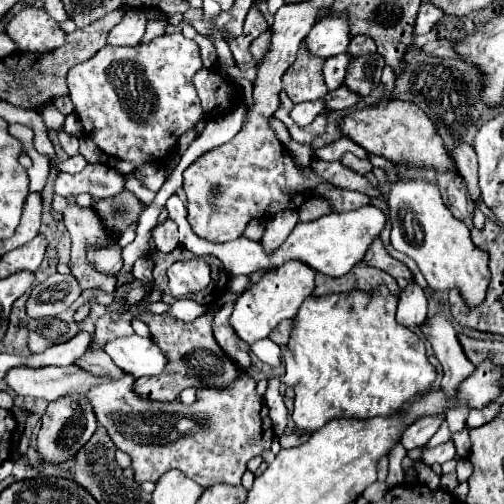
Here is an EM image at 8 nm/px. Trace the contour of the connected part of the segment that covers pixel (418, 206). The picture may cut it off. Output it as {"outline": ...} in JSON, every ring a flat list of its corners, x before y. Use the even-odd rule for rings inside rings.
{"outline":[[423,178,395,180,391,182,387,206,393,226,391,246,417,262,427,284,435,290,459,288,461,296,469,304,483,302,483,294,489,282,487,252,473,246,471,234,463,222,455,222,455,218,451,218,449,210,441,202,437,184]]}

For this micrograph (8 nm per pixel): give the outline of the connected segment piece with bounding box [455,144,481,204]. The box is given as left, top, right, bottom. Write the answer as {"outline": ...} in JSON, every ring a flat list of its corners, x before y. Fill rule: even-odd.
{"outline":[[459,144,455,148,455,164,461,172,461,178,467,184,467,190,473,198,473,202,477,204,481,200,481,190,477,186,477,158,475,158,475,150,469,144]]}

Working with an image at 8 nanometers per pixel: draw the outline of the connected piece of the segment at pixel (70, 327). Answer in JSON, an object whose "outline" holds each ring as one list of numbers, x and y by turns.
{"outline":[[75,308,65,310,63,314,57,314,57,316,51,316,51,318,29,320,29,324,27,324,29,326,29,340,27,340,29,350,37,354,37,352,43,352,49,346,55,346,55,344,61,344,61,342,71,340,79,332,79,324,73,320,73,312,75,312]]}

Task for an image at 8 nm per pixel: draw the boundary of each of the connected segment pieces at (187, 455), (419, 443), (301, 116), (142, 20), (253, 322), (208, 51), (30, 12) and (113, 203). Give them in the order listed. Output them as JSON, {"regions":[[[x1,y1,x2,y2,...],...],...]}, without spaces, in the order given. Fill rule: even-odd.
{"regions":[[[75,364,45,366,37,370,13,368,5,376,5,382,19,396,45,398,47,402,55,402,61,396,85,396,95,412,95,418,99,420,99,424,103,422,115,446,131,456,131,466,139,484,145,480,155,482,161,474,169,470,181,470,185,476,193,478,203,488,221,482,235,486,241,482,241,476,247,470,247,460,253,456,261,456,265,450,269,450,275,438,269,420,269,408,265,400,255,392,253,378,249,374,241,374,225,388,197,390,197,400,191,406,185,406,181,402,155,402,149,398,141,398,133,390,135,378,131,374,125,374,123,378,115,380,109,376,95,376,91,372,85,372],[175,416,187,416,199,422,205,420,207,424,195,434,181,436,175,424,171,424]],[[423,418,423,420,415,422,415,426,409,426,401,436,401,444,405,446,405,450,409,452,409,450,415,450,415,448,427,446,427,442,437,432,437,428,441,426,443,420,445,418]],[[324,99,296,104,291,108,291,118,293,118,297,124,311,124,313,118,315,118,324,107]],[[127,10,123,20,111,30,109,44,111,46,137,46,145,34,147,18,139,10]],[[287,262,287,266,281,266,279,270,271,270,271,274,263,274,263,278,247,288,235,302,233,314,229,318,231,328,235,334,247,342,249,346,261,338,267,338,271,330,285,318,293,318,305,298,311,296,315,288,315,272,307,270,303,262]],[[195,36,193,38,195,42,197,42,197,46,201,48,201,58,203,58,203,68,213,68,215,64,217,64,217,52,215,52,215,46,207,40,207,38,203,38,203,36]],[[23,8,5,26,7,36,17,44,19,50,43,52,63,46,65,32,59,30,57,22,43,8]],[[129,190,119,192,113,198,105,200,91,200,91,208,103,222,107,234,113,238,119,238,131,224,135,224,143,212,143,202,131,194]]]}

